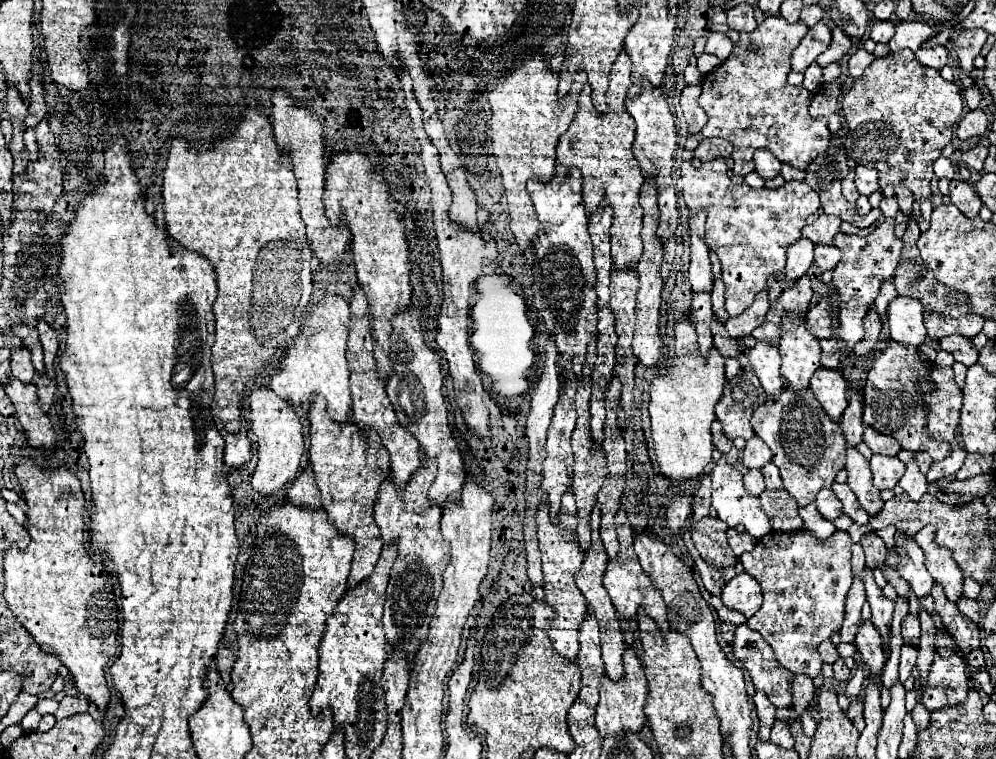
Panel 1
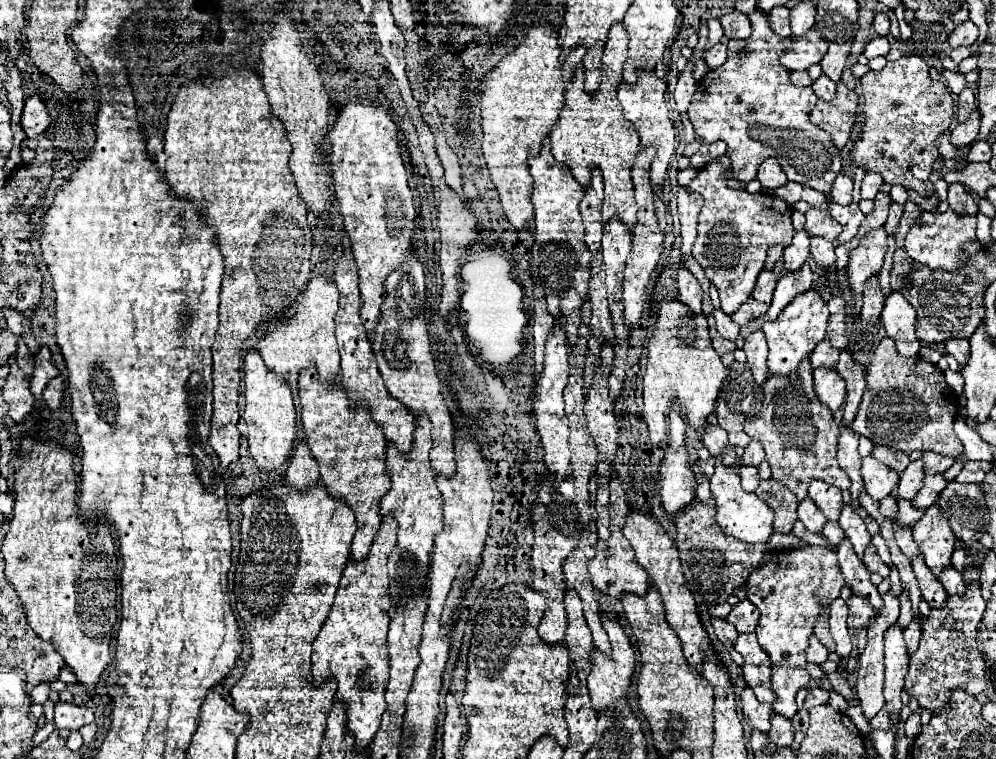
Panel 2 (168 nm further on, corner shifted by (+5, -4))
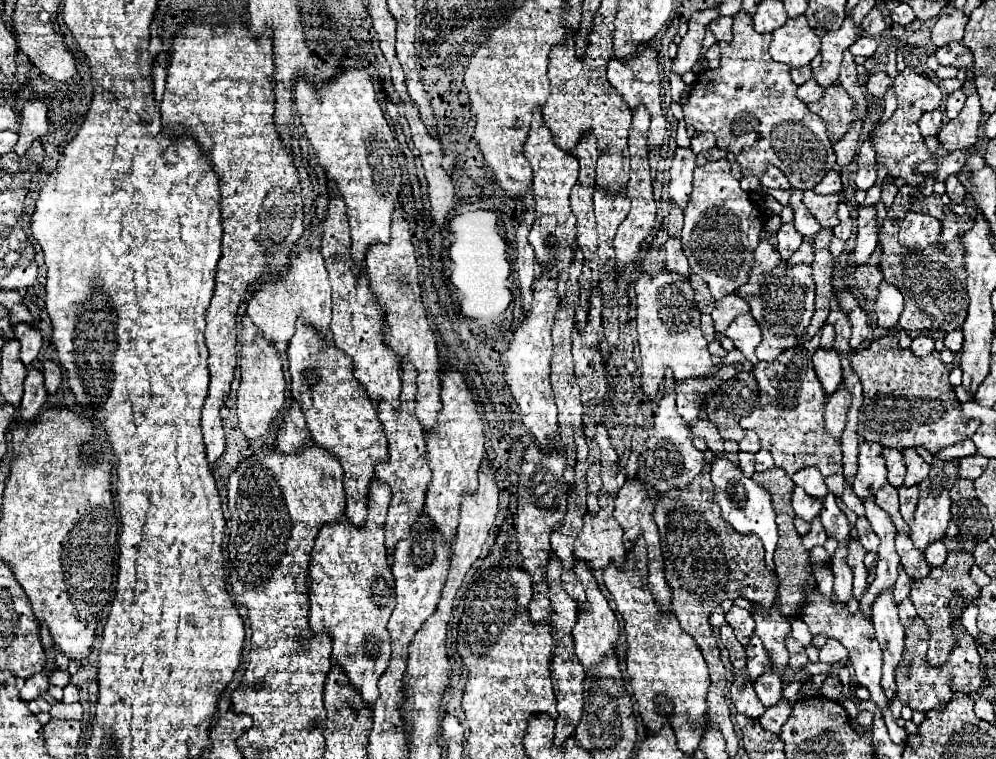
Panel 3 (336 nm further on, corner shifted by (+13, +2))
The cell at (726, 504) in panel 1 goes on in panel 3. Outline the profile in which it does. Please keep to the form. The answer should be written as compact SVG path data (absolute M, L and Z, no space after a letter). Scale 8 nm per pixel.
M724 457L714 459L712 463L712 483L714 483L714 501L722 507L722 517L740 533L756 533L766 549L766 565L774 567L772 563L772 555L778 543L778 531L776 531L776 521L774 521L774 507L770 501L770 493L760 487L758 483L754 483L752 479L744 477L742 471L738 471L738 467Z

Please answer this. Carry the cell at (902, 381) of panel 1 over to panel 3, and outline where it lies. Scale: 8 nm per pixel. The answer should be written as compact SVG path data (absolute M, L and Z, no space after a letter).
M884 335L872 341L868 349L852 353L850 361L864 387L864 403L860 407L858 425L858 435L862 435L864 439L882 443L884 447L894 447L898 451L904 451L906 447L924 447L932 455L936 455L948 445L972 437L974 431L980 427L978 419L966 419L960 413L960 401L956 399L954 387L948 381L948 375L954 369L954 365L942 363L938 351L932 351L928 357L916 357L910 349L900 349L896 335Z

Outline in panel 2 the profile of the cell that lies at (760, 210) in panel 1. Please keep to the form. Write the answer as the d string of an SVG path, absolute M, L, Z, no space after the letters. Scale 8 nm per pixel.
M718 159L702 167L686 189L706 197L704 207L700 211L698 237L692 247L692 255L706 271L710 283L716 285L720 293L722 311L726 315L732 315L752 295L758 273L764 269L768 249L778 243L790 245L796 233L792 227L794 209L786 203L786 199L770 193L748 193L744 189L728 189L724 167Z

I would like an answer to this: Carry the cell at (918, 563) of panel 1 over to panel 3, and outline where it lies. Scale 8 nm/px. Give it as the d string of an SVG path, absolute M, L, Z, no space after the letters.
M884 485L874 497L876 497L876 505L882 507L892 517L896 531L908 531L908 525L904 523L900 509L898 509L898 491L892 485Z

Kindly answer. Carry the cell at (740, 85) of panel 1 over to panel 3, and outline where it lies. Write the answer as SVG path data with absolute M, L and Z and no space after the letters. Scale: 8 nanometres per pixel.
M748 13L734 17L732 33L734 39L730 43L718 43L722 53L720 67L702 71L692 85L690 99L684 105L684 121L698 133L714 133L718 147L736 155L746 177L762 177L766 167L774 165L786 175L792 187L802 191L816 187L836 165L822 119L798 101L798 87L790 79L790 67L770 57L770 33L756 33Z

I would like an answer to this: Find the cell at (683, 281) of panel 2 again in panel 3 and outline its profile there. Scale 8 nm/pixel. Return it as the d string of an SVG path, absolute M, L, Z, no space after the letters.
M668 237L664 247L666 247L666 269L682 277L688 277L688 259L682 251L680 237Z

